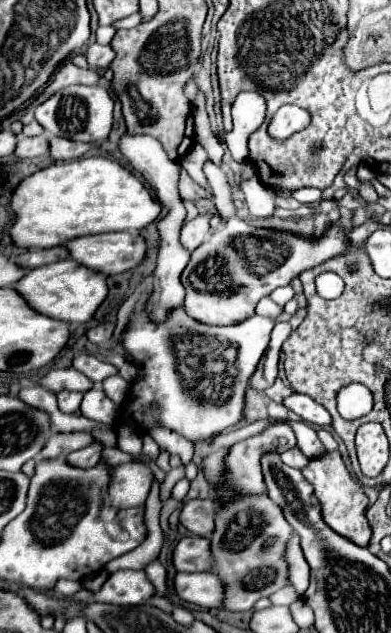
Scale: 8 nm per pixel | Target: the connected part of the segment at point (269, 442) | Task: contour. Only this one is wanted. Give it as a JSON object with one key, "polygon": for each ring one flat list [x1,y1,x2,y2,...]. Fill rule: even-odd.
{"polygon":[[280,423,276,427,266,429,260,435,248,437,244,441,238,441,236,445,230,447,228,455,224,457,224,471,222,471,222,479,218,485,214,485,208,493,208,497,216,503,216,505,230,505,242,497,258,497,266,493,266,483,262,477,262,467,260,467,260,459,268,453,282,453,288,447,296,445,296,437,292,433,292,429,286,423]]}

